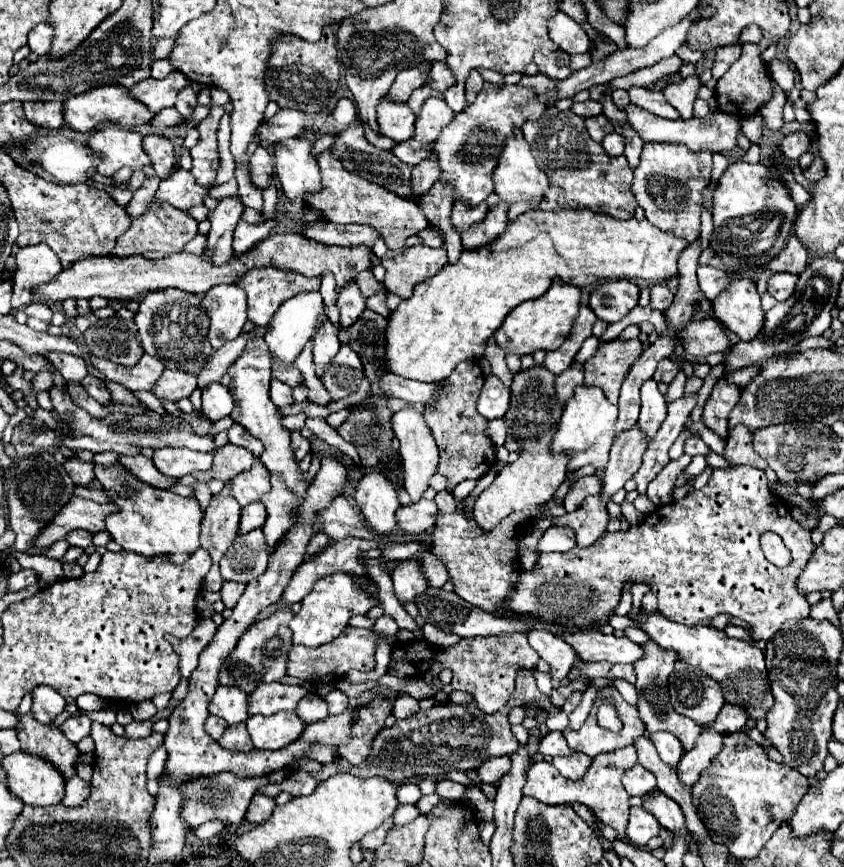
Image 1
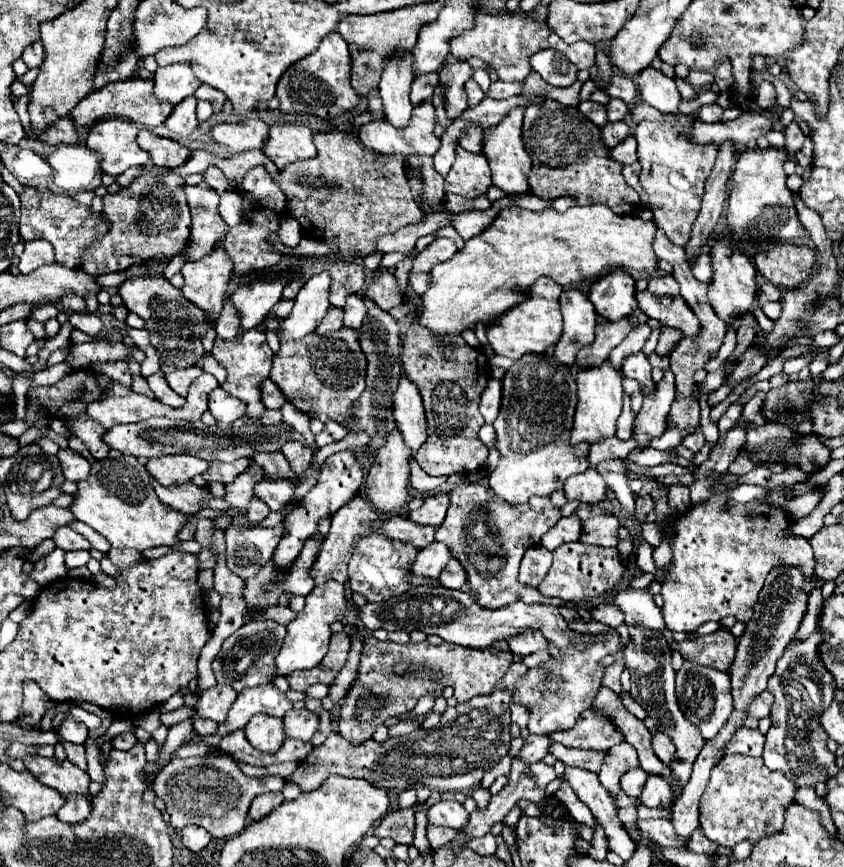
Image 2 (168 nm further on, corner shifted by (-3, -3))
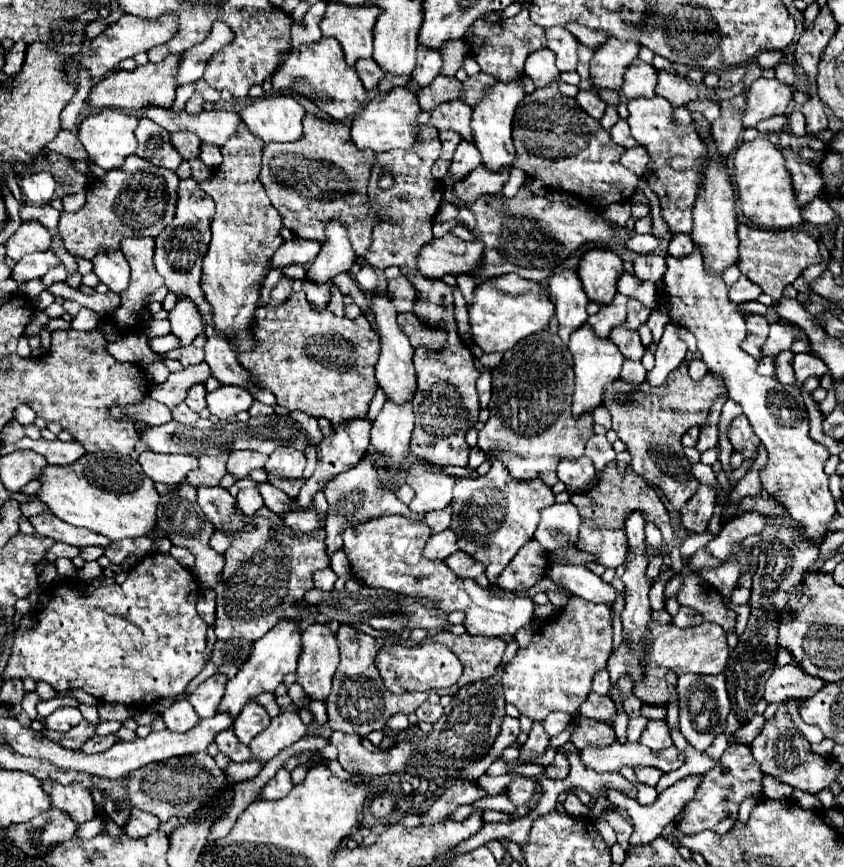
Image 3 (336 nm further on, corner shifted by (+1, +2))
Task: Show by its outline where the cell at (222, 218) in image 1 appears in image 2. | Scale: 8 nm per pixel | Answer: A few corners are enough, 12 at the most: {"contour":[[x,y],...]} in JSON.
{"contour":[[217,247],[185,263],[185,299],[215,321],[227,297],[233,263]]}

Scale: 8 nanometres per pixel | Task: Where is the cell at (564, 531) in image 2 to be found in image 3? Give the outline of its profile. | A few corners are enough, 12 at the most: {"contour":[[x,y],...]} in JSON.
{"contour":[[571,502],[541,512],[535,540],[547,552],[577,540],[579,512]]}

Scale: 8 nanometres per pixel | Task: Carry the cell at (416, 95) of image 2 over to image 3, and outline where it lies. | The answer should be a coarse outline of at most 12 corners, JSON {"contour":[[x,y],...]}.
{"contour":[[417,50],[413,80],[425,88],[441,68],[437,50]]}

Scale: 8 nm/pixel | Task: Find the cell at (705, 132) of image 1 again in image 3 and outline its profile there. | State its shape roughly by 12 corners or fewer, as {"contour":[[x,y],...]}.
{"contour":[[759,78],[747,90],[743,126],[785,114],[793,90]]}

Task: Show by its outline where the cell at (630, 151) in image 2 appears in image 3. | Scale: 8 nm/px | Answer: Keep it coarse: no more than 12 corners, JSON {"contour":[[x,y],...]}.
{"contour":[[643,146],[627,148],[621,164],[641,176],[649,162]]}

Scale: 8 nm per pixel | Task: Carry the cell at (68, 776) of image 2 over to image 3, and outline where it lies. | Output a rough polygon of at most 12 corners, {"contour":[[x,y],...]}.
{"contour":[[43,780],[53,806],[75,822],[95,816],[93,796],[81,784]]}

